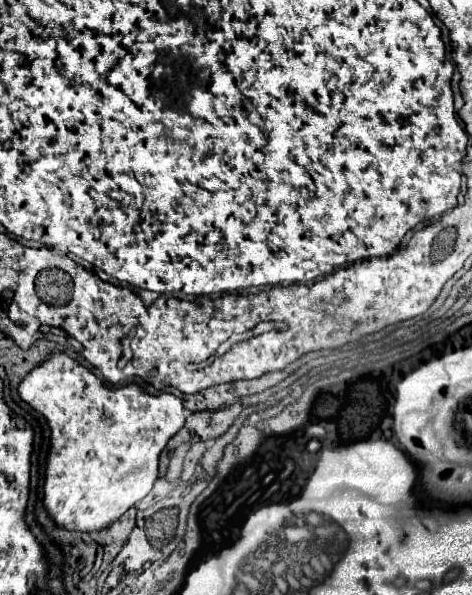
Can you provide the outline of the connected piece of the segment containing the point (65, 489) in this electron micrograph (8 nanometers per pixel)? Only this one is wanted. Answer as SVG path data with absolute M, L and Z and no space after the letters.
M52 353L40 367L36 367L34 371L30 371L22 383L20 383L20 397L34 407L38 413L42 413L50 425L52 431L52 449L48 453L48 467L46 467L46 483L44 483L44 507L48 509L50 517L64 529L78 529L78 531L94 531L94 529L102 529L108 527L110 523L114 523L114 519L118 519L124 511L128 511L132 505L138 505L152 489L154 481L158 479L158 457L162 453L162 449L166 447L166 443L184 427L184 407L182 401L170 393L162 393L162 395L148 395L144 393L138 385L128 385L128 387L118 387L118 389L108 389L100 383L100 379L88 371L86 367L82 367L80 363L76 363L72 357L64 355L64 353Z

